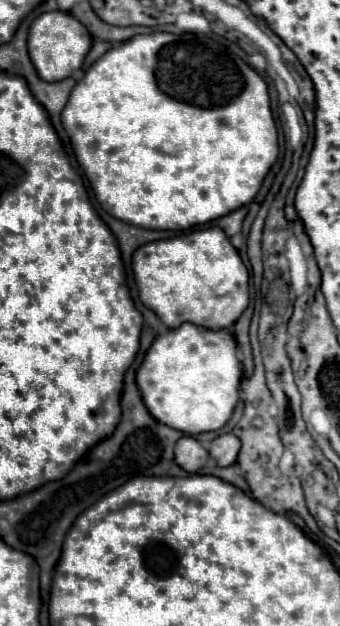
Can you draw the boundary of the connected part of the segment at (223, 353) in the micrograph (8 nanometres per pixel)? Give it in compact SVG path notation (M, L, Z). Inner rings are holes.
M184 323L156 337L136 373L150 415L188 435L222 429L240 399L242 363L236 357L236 347L230 329L212 331L194 323Z

